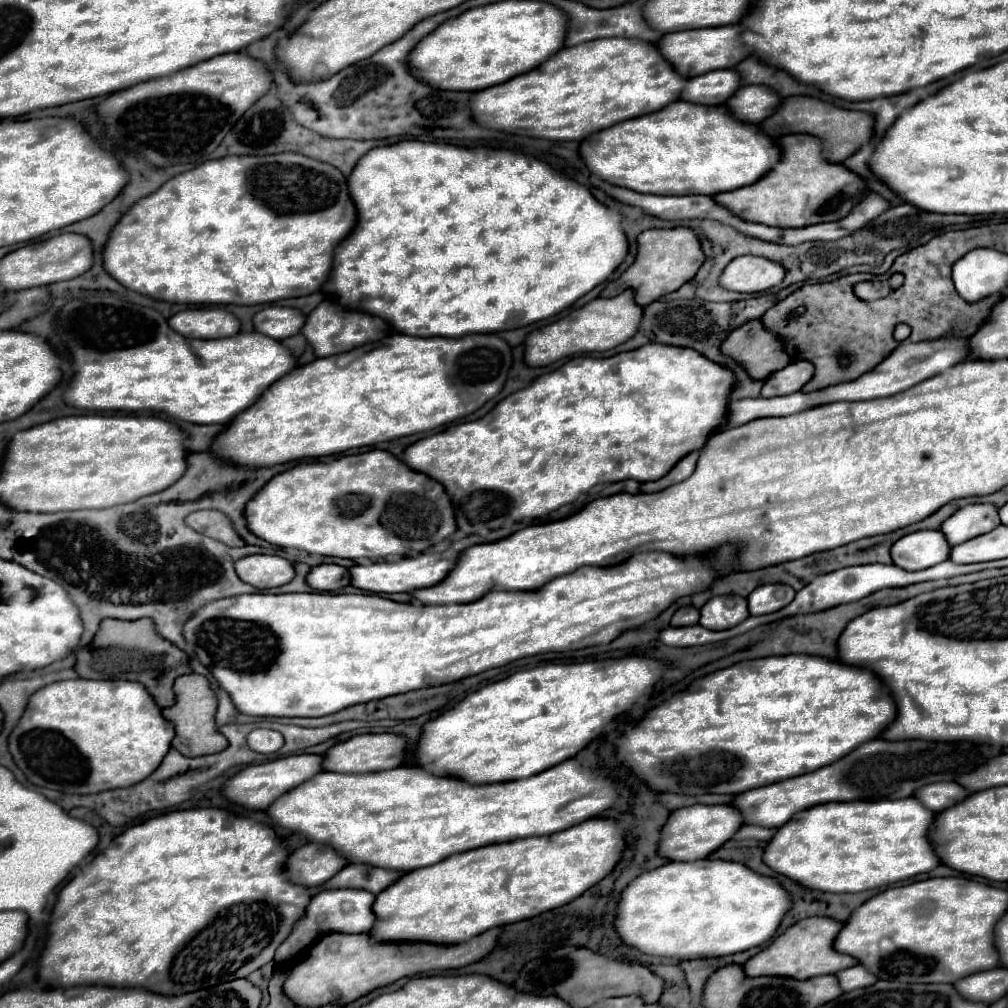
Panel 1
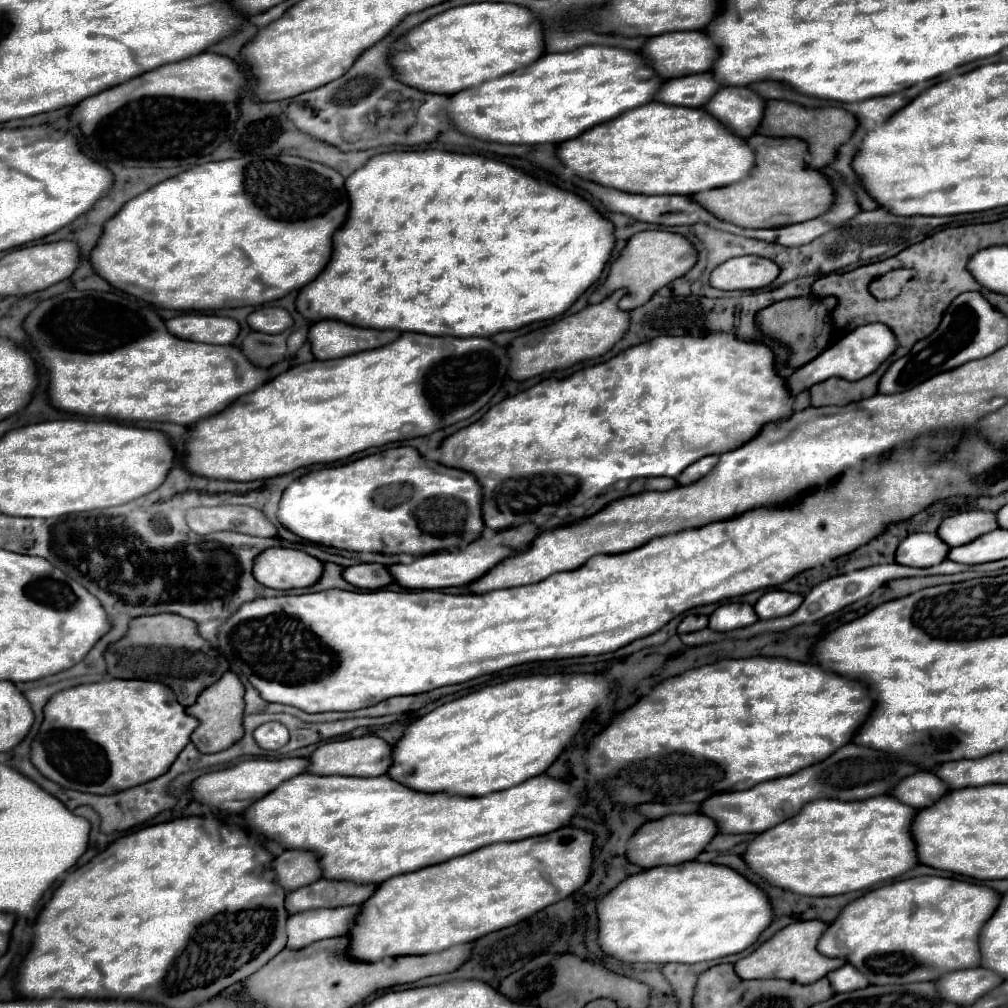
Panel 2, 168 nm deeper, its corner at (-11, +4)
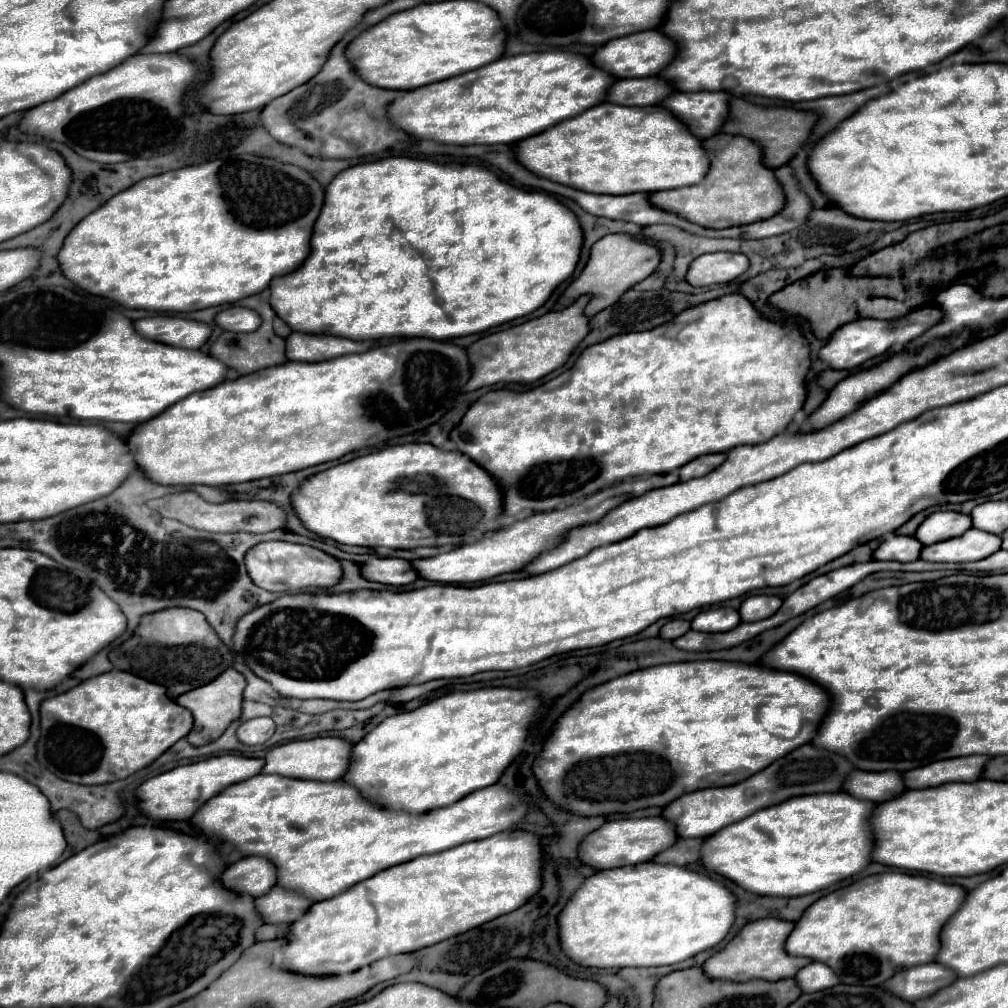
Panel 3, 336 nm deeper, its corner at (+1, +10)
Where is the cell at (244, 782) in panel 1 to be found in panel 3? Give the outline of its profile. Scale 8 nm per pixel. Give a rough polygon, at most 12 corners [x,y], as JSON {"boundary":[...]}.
{"boundary":[[220,755],[174,767],[136,789],[154,821],[190,819],[264,759]]}

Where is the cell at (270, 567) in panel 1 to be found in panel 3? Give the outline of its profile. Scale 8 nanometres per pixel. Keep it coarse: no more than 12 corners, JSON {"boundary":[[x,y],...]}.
{"boundary":[[268,541],[246,555],[258,587],[328,589],[336,557],[308,545]]}

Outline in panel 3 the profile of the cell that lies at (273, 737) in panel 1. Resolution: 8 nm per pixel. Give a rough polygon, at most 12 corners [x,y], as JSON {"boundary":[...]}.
{"boundary":[[272,717],[240,723],[236,735],[244,745],[262,745],[274,733]]}

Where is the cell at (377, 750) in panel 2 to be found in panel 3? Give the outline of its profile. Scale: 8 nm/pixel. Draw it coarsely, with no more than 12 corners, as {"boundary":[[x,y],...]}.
{"boundary":[[338,737],[290,741],[266,753],[262,773],[336,781],[352,745]]}

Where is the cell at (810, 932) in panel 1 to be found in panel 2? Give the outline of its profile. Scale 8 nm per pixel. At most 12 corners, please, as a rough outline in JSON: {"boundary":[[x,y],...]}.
{"boundary":[[798,921],[736,963],[744,979],[814,983],[844,959],[816,949],[828,925]]}

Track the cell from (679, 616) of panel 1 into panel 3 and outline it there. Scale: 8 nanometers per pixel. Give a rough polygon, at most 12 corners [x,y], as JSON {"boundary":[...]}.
{"boundary":[[670,619],[660,639],[674,641],[690,629],[684,619]]}

